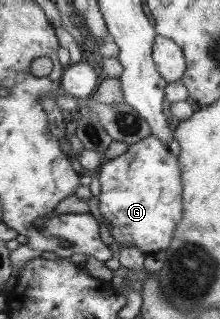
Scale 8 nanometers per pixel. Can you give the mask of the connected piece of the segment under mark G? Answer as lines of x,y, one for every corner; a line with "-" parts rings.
146,136
140,142
132,144
124,155
104,161
96,181
101,184
99,209
101,214
110,220
110,234
121,248
136,246
140,252
152,254
166,250
172,242
174,230
182,220
182,178
180,178
178,156
174,156
164,142
156,136

